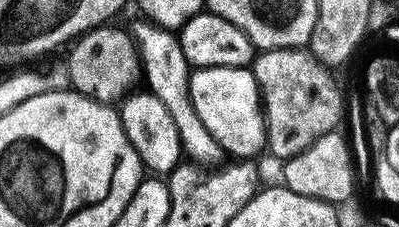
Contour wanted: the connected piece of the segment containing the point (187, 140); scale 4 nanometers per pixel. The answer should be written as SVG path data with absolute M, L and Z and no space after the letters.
M139 19L135 29L133 28L133 36L139 46L141 69L145 74L145 81L147 77L146 88L154 97L161 99L161 103L165 105L165 111L169 113L169 119L173 119L173 127L176 128L179 142L183 145L183 153L187 157L191 156L190 160L196 166L215 164L218 166L220 164L218 161L225 157L225 151L217 143L217 139L213 139L213 135L205 127L205 123L201 123L201 115L197 115L197 111L193 107L191 102L193 69L187 64L185 55L181 51L178 36L170 29L152 25L146 19Z

